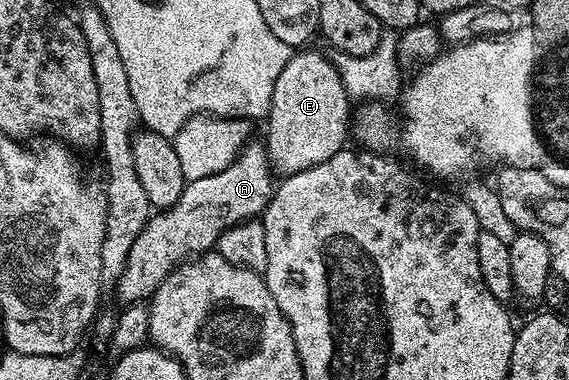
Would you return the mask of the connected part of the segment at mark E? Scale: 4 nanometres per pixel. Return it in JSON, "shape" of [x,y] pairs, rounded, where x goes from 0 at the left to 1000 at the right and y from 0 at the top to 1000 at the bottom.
{"shape":[[[518,132],[506,171],[492,182],[492,203],[485,203],[485,234],[478,234],[478,266],[464,313],[467,411],[475,416],[476,442],[496,466],[548,445],[548,434],[562,434],[562,424],[576,424],[576,413],[598,403],[610,384],[608,355],[612,366],[619,345],[619,263],[608,247],[598,192],[578,153],[571,155],[562,137],[545,132]]]}

